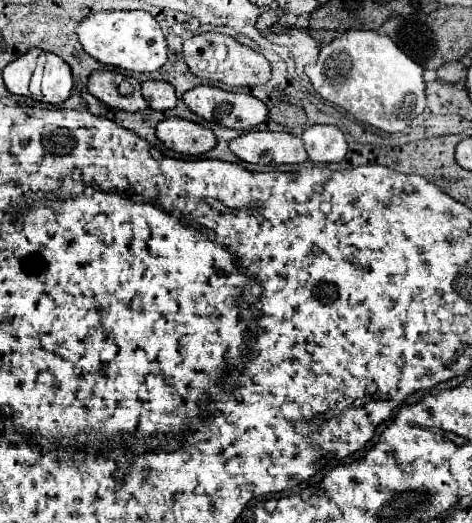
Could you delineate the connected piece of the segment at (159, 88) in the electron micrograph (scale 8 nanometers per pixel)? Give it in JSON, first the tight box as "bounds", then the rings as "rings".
{"bounds":[141,81,177,109],"rings":[[[145,81],[141,83],[141,93],[151,109],[173,109],[177,103],[175,87],[167,81]]]}

